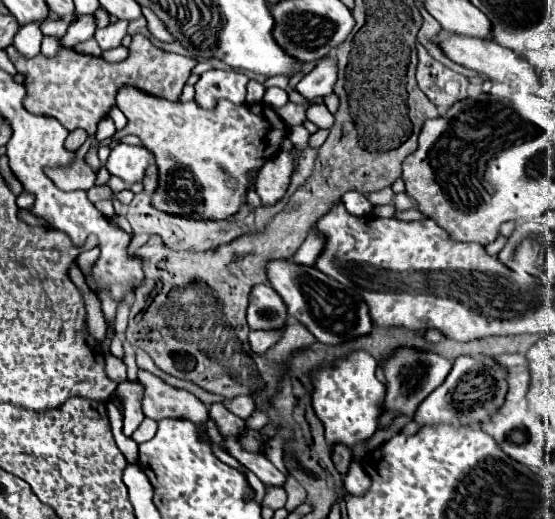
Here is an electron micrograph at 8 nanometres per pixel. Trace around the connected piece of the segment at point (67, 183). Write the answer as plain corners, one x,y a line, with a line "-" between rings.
86,140
78,154
74,156
74,160
68,166
58,166
58,168
46,168
46,176
64,192
72,192
72,190
90,190
96,182
96,174
92,172
92,168
84,162
86,152
90,150
90,146
94,144
94,140

